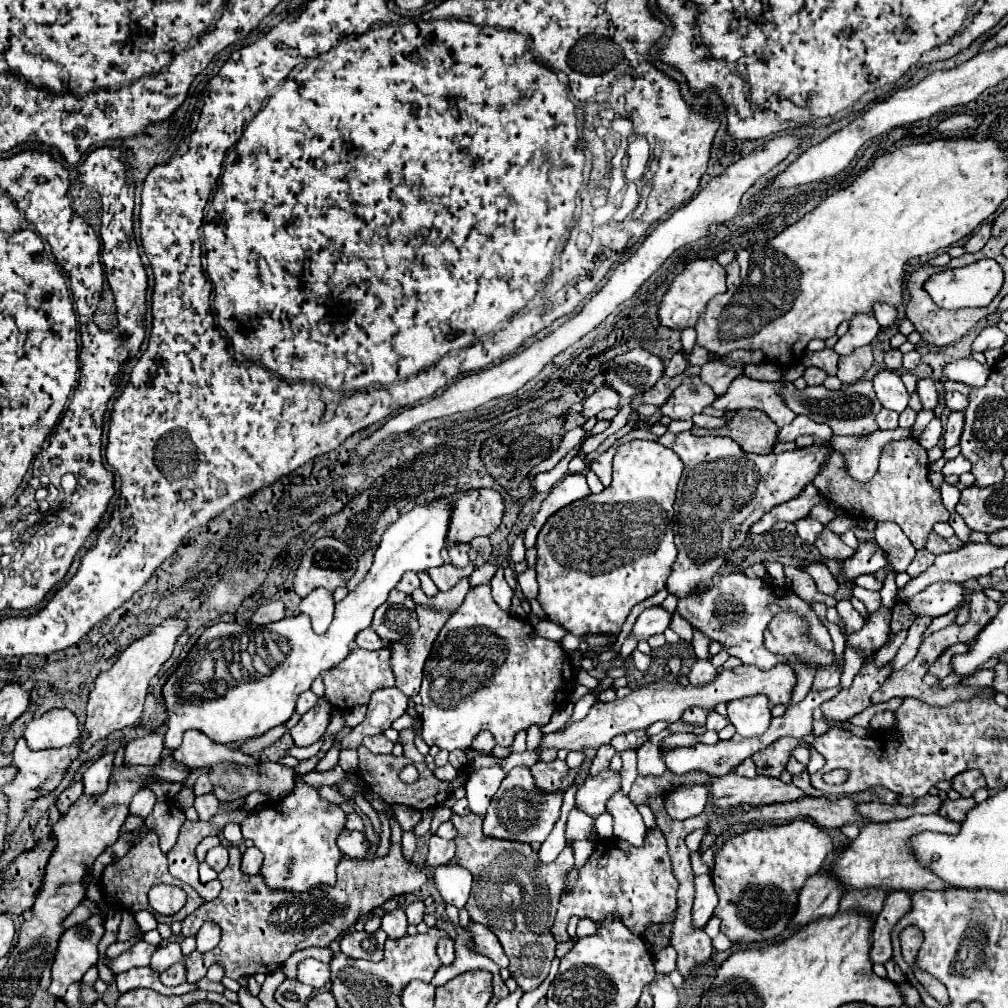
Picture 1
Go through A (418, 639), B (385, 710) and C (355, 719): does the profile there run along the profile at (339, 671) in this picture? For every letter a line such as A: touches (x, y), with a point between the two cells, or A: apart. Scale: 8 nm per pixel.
A: touches (390, 664)
B: touches (376, 690)
C: touches (354, 706)

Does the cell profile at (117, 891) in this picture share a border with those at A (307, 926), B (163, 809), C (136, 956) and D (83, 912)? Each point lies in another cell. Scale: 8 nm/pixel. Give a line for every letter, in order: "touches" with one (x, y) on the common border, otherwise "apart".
A: touches (193, 911)
B: touches (158, 841)
C: apart
D: apart

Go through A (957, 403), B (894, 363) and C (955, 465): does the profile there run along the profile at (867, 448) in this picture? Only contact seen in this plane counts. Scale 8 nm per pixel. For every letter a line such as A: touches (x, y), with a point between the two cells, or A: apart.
A: apart
B: apart
C: apart

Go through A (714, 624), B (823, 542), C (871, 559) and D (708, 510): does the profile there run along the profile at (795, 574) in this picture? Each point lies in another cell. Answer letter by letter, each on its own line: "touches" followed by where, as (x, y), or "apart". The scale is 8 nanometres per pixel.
A: touches (797, 595)
B: apart
C: apart
D: apart

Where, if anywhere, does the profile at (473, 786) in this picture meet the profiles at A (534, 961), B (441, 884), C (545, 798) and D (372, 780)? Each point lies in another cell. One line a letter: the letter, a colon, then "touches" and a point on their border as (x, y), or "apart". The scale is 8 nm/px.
A: touches (477, 813)
B: apart
C: touches (493, 794)
D: touches (468, 776)

